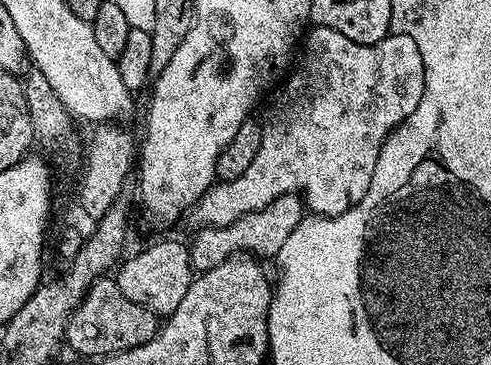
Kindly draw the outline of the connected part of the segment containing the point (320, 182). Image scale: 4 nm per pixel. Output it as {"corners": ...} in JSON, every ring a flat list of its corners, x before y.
{"corners":[[311,26,301,40,300,54,297,56,292,70,285,76,281,87,282,92,275,97,274,104,266,111,266,119,261,120,260,149,257,150,256,157,252,157,252,165,248,165,248,169,244,169,244,173,240,173,240,177,215,182,214,186,204,193,204,197,200,197,200,201,189,212,188,219,198,223,199,228,227,227,229,223,248,213,272,205,272,201,276,201,281,195,304,197,305,206,315,215,339,215,352,209,364,197,364,193,368,193,368,185,372,185,372,173,376,169,376,161,380,157,380,149,384,145,384,141,414,112,416,105,420,105,420,97,424,93,424,61,420,61,420,49,416,49,416,41,412,41,412,37,407,35,391,33,375,43,357,43,348,41,348,37,344,37,344,33,336,33,336,29]]}

